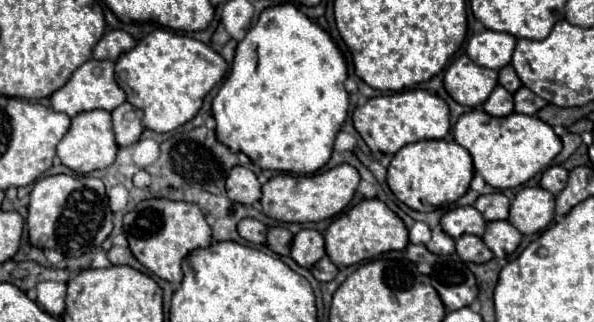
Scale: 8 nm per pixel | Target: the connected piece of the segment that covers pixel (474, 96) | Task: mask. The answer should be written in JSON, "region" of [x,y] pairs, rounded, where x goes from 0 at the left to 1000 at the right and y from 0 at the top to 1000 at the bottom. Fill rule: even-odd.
{"region":[[[779,168],[756,199],[746,255],[749,280],[766,317],[803,335],[837,267],[837,217],[803,205],[790,174]]]}

